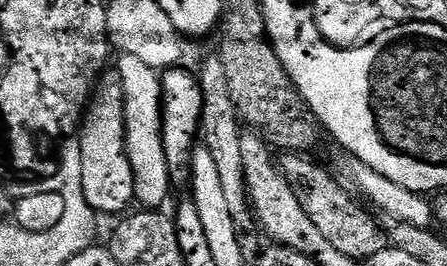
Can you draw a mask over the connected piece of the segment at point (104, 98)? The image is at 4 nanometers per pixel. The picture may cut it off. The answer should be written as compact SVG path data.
M107 74L104 75L105 83L94 89L79 129L83 196L87 196L87 204L91 204L93 211L101 216L120 215L128 211L128 206L135 202L135 176L125 147L125 93L120 74Z

